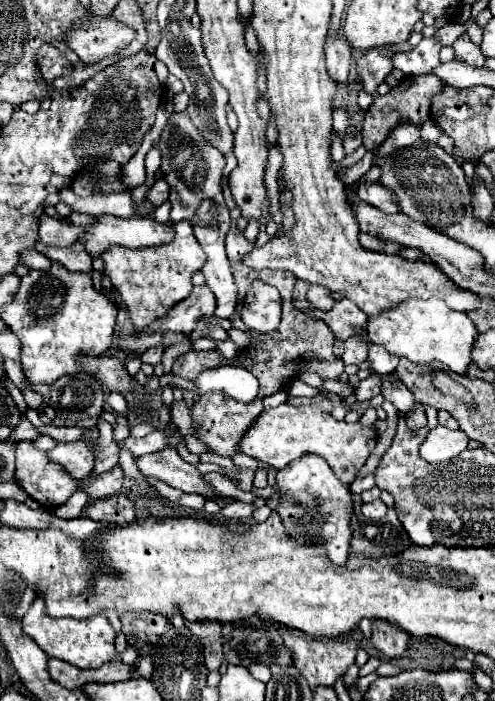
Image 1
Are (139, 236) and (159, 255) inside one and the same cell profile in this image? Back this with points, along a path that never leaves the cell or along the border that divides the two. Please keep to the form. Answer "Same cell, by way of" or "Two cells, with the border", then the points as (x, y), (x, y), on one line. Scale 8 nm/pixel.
Two cells, with the border (101, 257), (113, 245), (138, 249), (163, 246), (170, 243), (174, 239), (175, 223)

